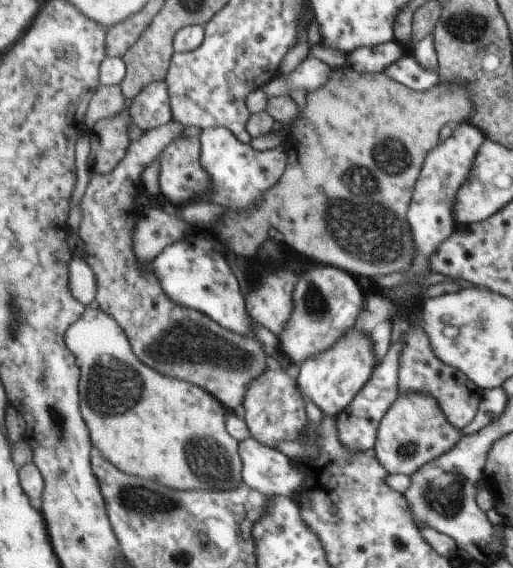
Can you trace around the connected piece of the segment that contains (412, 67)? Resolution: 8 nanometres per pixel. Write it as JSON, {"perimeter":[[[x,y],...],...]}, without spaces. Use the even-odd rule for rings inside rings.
{"perimeter":[[[410,50],[400,56],[394,64],[387,65],[384,69],[384,75],[392,78],[394,81],[400,81],[402,85],[408,85],[410,89],[424,91],[428,87],[436,85],[437,73],[430,69],[422,68],[411,56]]]}

